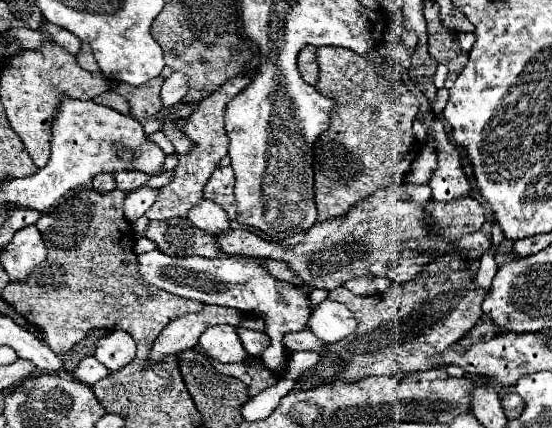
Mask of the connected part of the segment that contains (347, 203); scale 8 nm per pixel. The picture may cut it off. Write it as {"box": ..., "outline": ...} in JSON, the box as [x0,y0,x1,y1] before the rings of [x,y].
{"box":[313,47,421,223],"outline":[[[317,47],[319,81],[315,89],[337,99],[335,111],[331,111],[331,127],[315,141],[313,151],[319,223],[345,215],[367,195],[399,181],[419,155],[421,143],[411,129],[419,101],[403,83],[389,83],[377,75],[375,65],[381,61],[383,57],[377,51],[371,53],[371,59],[365,59],[351,49]]]}

